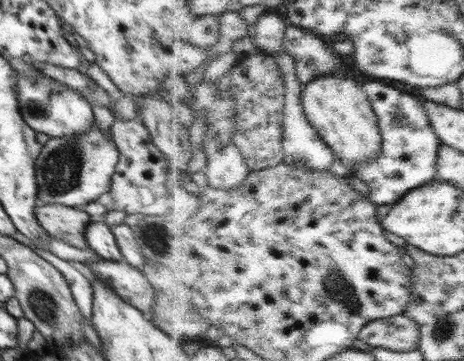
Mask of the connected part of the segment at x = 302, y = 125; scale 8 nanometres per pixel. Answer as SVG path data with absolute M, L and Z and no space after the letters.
M280 50L277 55L278 62L287 83L287 106L285 109L285 142L286 164L295 164L297 161L305 161L317 172L329 172L330 167L338 158L332 145L320 135L320 132L312 125L303 104L303 84L300 75L296 71L296 58L286 50Z

